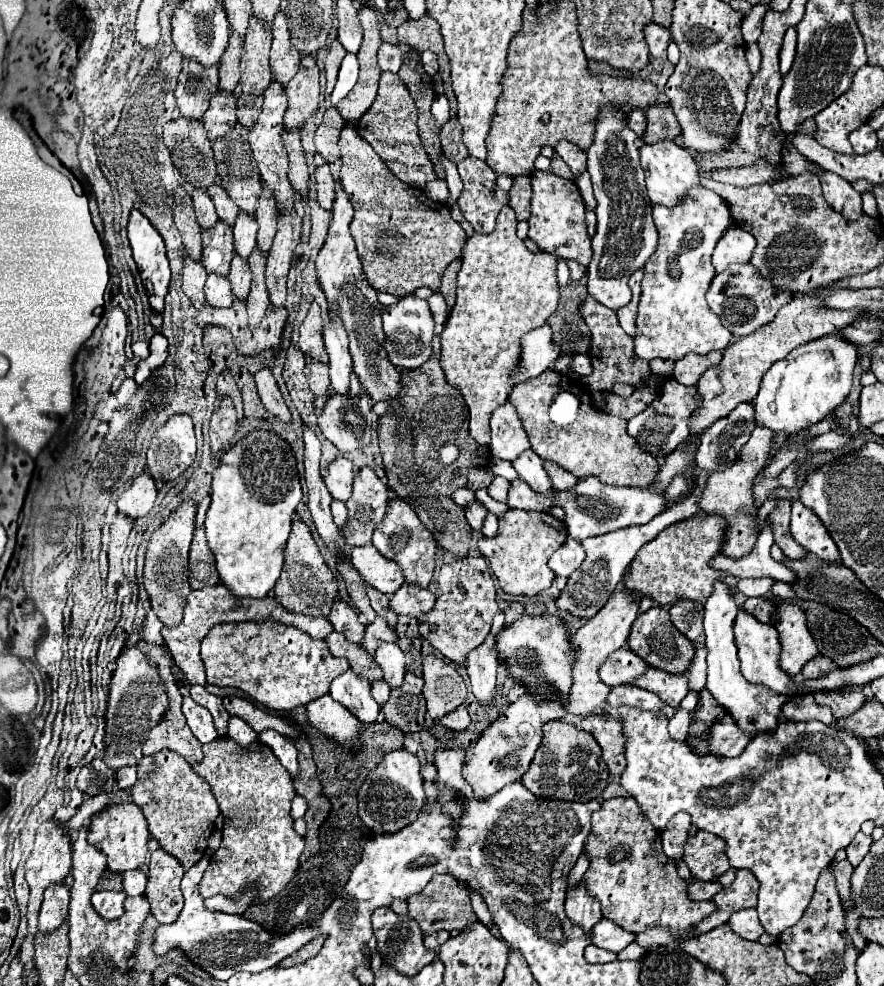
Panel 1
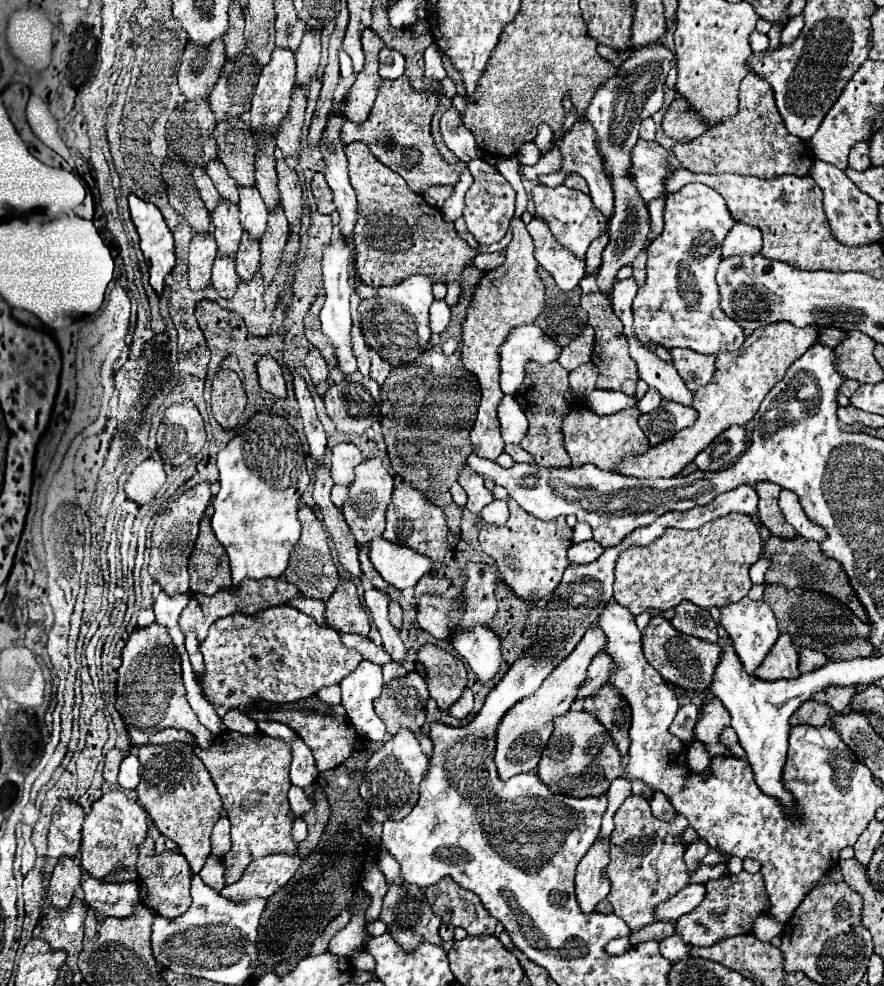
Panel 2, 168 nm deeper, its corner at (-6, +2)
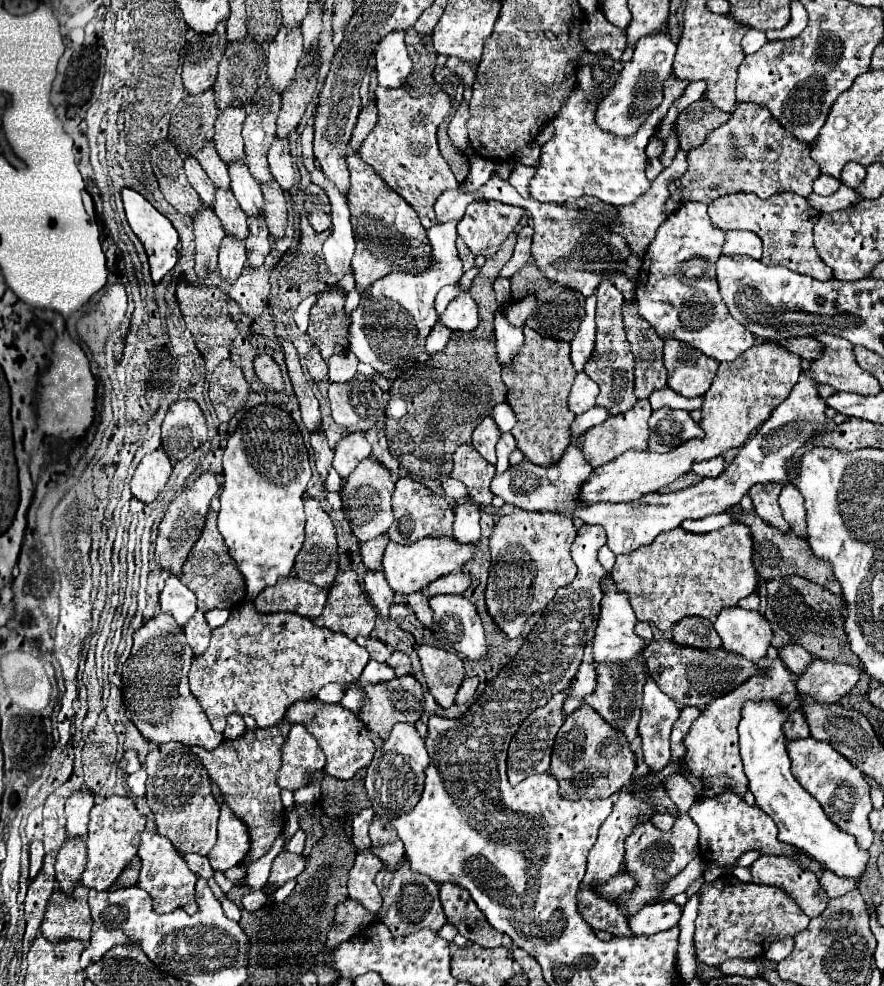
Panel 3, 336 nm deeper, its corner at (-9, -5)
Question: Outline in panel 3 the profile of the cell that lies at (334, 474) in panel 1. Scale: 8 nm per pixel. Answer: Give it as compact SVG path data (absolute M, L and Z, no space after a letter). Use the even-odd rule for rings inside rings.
M351 433L349 437L337 443L333 469L341 475L341 479L347 479L347 475L369 455L371 455L371 445L365 441L363 433Z

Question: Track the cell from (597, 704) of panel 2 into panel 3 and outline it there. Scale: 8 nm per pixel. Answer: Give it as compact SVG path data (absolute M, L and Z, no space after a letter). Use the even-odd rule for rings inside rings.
M623 661L619 665L599 665L593 663L597 669L597 689L593 695L589 695L585 701L589 707L593 707L613 729L623 731L627 741L631 743L637 737L637 723L639 723L639 715L641 715L641 699L643 699L643 681L645 681L645 661Z

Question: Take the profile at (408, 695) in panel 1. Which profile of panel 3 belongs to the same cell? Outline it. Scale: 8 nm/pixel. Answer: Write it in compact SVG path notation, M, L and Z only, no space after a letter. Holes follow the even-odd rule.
M403 675L403 677L395 677L387 683L369 685L363 715L359 715L359 719L365 723L367 729L373 729L383 739L389 739L391 729L393 729L395 723L415 725L421 719L421 715L423 715L423 689L421 689L421 683L413 675Z

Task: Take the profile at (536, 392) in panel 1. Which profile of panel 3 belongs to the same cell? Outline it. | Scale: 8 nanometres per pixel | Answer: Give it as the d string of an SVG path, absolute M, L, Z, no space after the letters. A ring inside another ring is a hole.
M641 399L641 401L635 403L633 409L625 411L623 415L613 415L605 423L585 431L579 437L579 449L581 449L583 457L587 459L587 463L595 469L601 463L609 463L611 459L617 459L619 455L623 455L629 449L645 451L647 449L647 439L649 439L649 429L647 429L649 415L651 415L651 405L649 405L647 399Z

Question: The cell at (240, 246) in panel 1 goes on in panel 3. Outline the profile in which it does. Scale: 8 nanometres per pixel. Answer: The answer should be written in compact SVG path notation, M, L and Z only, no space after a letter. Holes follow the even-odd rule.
M231 163L229 167L231 191L247 217L263 217L263 193L259 183L251 177L245 163Z

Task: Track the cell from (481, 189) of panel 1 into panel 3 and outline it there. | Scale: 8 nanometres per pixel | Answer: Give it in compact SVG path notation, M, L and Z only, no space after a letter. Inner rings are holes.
M473 201L467 205L457 233L473 255L491 257L511 231L517 229L523 209L501 201Z

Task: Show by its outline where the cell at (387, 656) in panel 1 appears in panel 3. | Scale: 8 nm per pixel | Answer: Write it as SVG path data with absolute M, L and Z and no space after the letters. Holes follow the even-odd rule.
M367 571L365 575L365 591L373 601L373 607L381 615L383 621L389 621L389 607L393 605L393 589L387 585L387 579L381 571Z

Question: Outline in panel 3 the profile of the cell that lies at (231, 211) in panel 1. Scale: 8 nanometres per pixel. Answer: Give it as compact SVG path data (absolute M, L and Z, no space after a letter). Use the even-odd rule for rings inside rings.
M205 143L205 147L197 153L197 161L201 163L201 167L205 169L205 173L209 175L209 179L215 183L215 187L223 187L229 189L229 173L227 173L227 165L221 161L221 157L217 155L217 149L213 143Z

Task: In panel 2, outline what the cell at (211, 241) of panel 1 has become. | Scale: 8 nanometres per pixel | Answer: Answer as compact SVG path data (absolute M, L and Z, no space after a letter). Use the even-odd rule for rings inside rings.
M222 198L212 212L212 224L214 224L214 238L218 242L218 254L234 256L240 244L240 236L244 232L236 204Z

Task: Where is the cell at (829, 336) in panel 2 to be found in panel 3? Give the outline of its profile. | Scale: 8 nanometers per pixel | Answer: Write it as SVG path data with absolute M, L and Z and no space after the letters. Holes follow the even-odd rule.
M791 337L781 341L789 351L797 353L801 359L817 359L823 351L823 343L819 343L815 337Z

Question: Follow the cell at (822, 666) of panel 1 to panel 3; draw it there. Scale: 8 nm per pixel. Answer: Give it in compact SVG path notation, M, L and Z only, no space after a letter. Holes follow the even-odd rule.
M787 645L787 647L783 647L783 651L777 651L777 655L783 659L787 669L795 675L803 675L807 665L811 665L811 661L813 661L813 657L799 645Z

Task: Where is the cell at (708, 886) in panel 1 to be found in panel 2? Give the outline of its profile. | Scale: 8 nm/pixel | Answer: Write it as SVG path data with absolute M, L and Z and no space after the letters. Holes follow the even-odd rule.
M690 884L682 888L676 896L668 898L666 902L654 908L654 916L658 922L676 922L680 916L692 912L704 898L704 884Z

